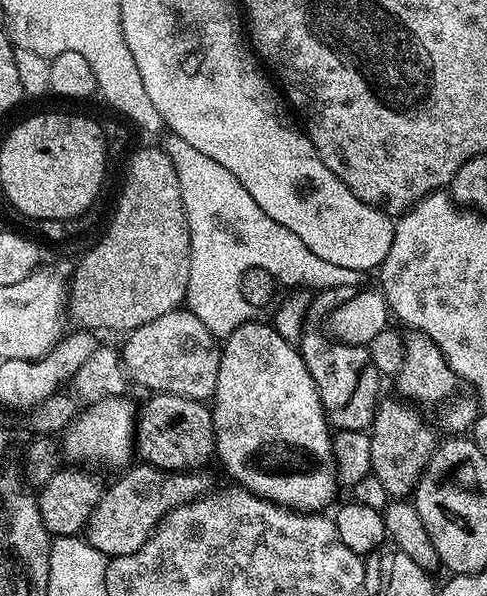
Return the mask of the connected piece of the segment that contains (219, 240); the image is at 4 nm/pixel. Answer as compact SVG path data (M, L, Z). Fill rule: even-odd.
M173 136L167 139L164 149L176 170L191 236L191 267L185 305L215 338L224 340L244 321L242 310L246 301L240 292L240 284L245 270L264 268L275 283L315 291L320 284L320 270L327 269L326 262L320 260L316 252L311 252L296 232L288 232L284 224L276 224L272 216L265 214L260 204L248 196L248 188L244 188L228 168L216 164L216 160L204 156L204 152L196 152L196 148L184 140Z

